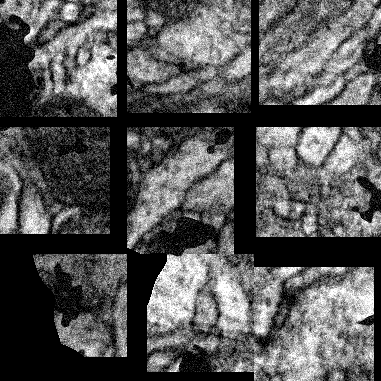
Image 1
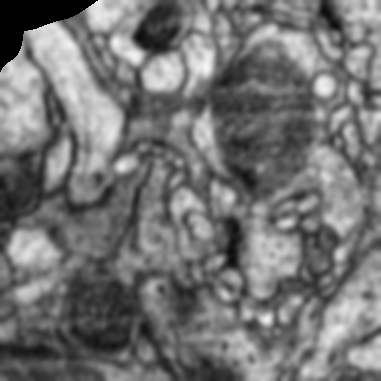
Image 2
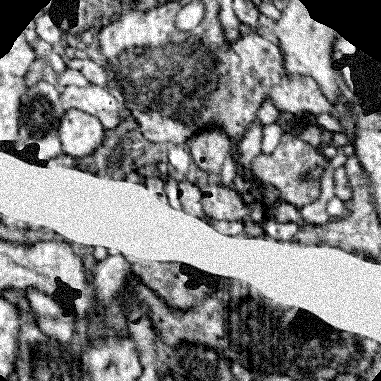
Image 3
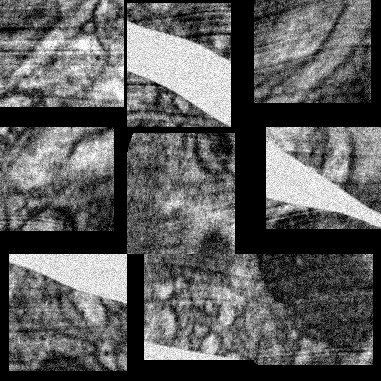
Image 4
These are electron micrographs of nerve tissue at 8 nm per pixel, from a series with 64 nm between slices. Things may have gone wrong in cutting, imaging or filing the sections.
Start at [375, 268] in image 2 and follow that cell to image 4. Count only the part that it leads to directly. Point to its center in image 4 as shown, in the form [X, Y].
[37, 169]

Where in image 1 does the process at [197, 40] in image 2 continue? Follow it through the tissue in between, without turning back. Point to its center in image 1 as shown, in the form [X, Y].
[341, 160]

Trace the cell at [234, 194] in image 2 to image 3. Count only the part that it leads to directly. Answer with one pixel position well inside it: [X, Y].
[209, 149]

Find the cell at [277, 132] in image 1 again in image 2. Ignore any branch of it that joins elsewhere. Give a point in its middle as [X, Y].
[161, 26]

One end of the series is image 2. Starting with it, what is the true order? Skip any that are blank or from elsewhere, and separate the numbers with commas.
2, 3, 4, 1

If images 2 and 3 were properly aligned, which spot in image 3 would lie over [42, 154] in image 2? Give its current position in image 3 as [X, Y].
[41, 333]

